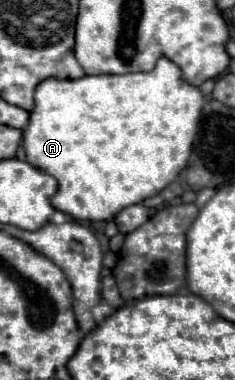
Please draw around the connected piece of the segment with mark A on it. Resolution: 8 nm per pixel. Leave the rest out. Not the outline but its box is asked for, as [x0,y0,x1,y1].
[23,56,205,220]

